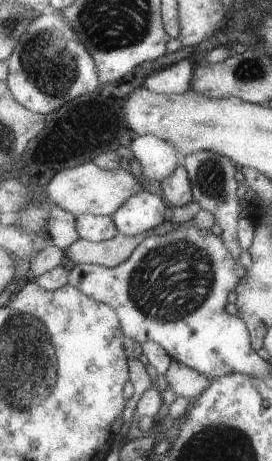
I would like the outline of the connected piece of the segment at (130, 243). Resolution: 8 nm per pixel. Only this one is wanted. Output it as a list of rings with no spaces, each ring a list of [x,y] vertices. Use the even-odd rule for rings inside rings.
[[[146,232],[136,236],[120,234],[102,242],[90,242],[79,238],[65,250],[65,257],[68,265],[97,264],[114,268],[126,261],[132,251],[147,238]]]

